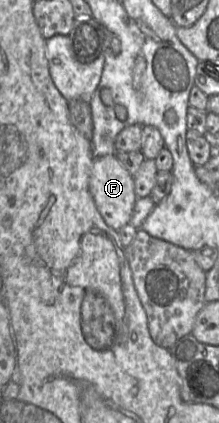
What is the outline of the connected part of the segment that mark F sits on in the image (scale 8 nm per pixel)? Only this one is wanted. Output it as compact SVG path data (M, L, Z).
M115 154L95 157L89 190L105 223L115 231L129 224L138 199L134 177Z

